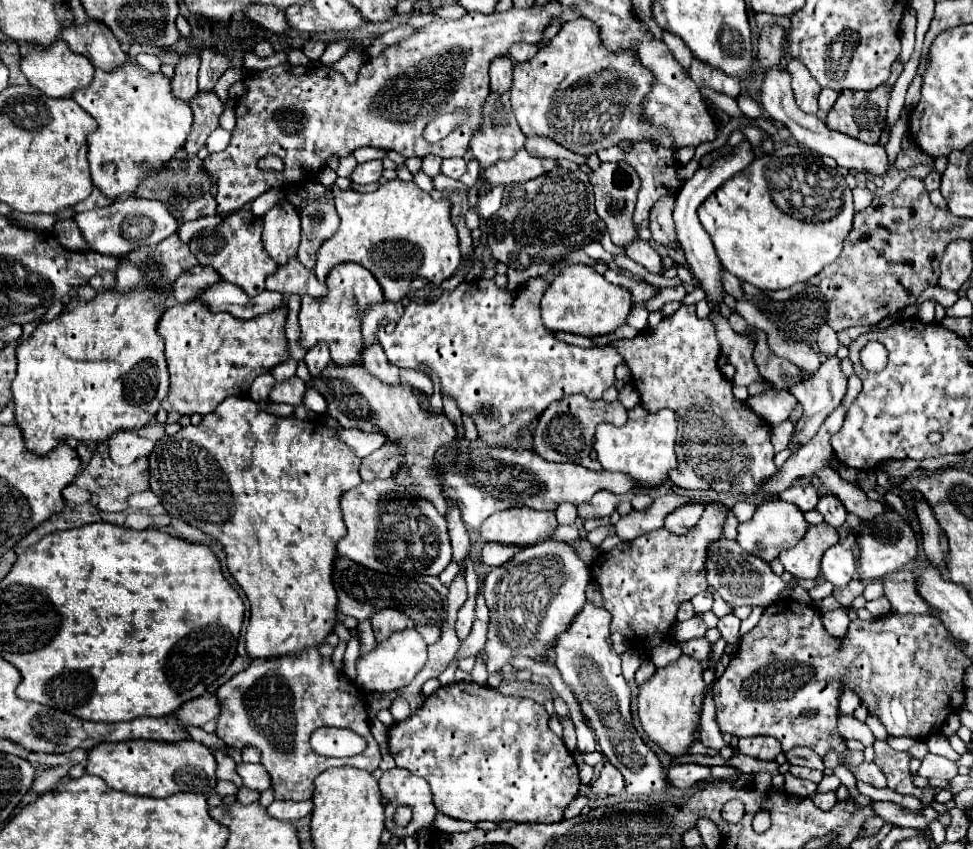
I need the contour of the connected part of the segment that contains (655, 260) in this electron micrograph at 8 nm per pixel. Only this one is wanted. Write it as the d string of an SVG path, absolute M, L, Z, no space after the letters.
M638 237L634 243L626 245L624 251L626 251L626 255L628 255L632 261L644 265L648 271L660 273L660 269L662 269L660 255L658 255L658 251L656 251L648 241L644 241L644 239Z

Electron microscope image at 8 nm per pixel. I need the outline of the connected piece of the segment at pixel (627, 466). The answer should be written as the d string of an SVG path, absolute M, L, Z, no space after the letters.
M660 409L656 413L646 415L644 419L628 419L628 423L620 427L612 423L600 423L596 427L594 451L598 455L598 463L606 471L620 471L632 475L632 479L640 485L658 485L668 479L668 471L676 467L674 443L676 415L670 409Z

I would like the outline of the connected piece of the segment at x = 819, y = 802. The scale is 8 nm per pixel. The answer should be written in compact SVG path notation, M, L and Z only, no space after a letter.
M818 793L818 795L814 795L814 805L818 807L818 809L822 809L822 811L830 811L834 805L836 805L836 793Z

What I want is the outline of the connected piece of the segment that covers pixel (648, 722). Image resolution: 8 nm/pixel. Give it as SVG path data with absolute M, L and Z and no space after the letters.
M682 655L678 661L656 669L654 677L640 685L638 693L638 715L642 721L644 731L648 733L650 741L664 749L666 753L684 755L690 743L696 739L698 725L700 725L700 707L702 707L702 693L704 693L704 679L702 679L702 665L698 659Z

